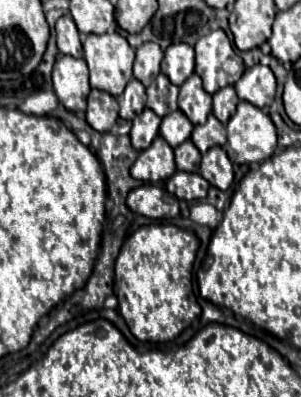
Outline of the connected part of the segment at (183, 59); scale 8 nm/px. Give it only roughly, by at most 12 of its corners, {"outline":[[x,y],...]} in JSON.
{"outline":[[169,46],[161,72],[181,86],[195,72],[193,46]]}

